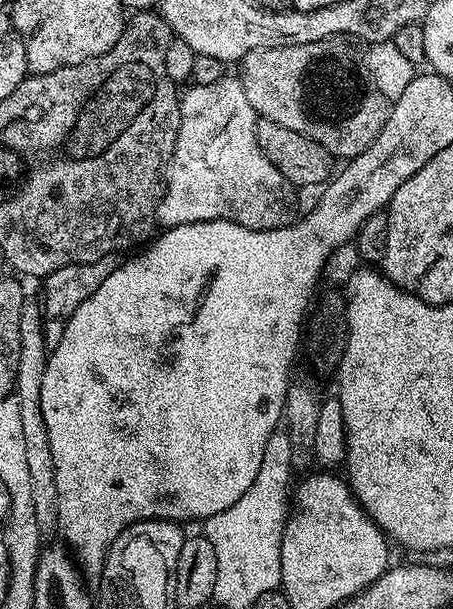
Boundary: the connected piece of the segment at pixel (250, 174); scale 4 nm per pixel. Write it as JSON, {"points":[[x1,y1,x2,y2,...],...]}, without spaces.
{"points":[[222,77,219,81,207,85,189,85,180,96,181,120,179,137,175,141,173,159,165,180,165,196,159,201,157,221,162,228,168,229,179,225,191,225,199,221,231,221,251,229,279,229,290,227,297,222,298,188,267,161,263,149,259,149,257,140,257,110,247,101,243,93,240,78]]}

